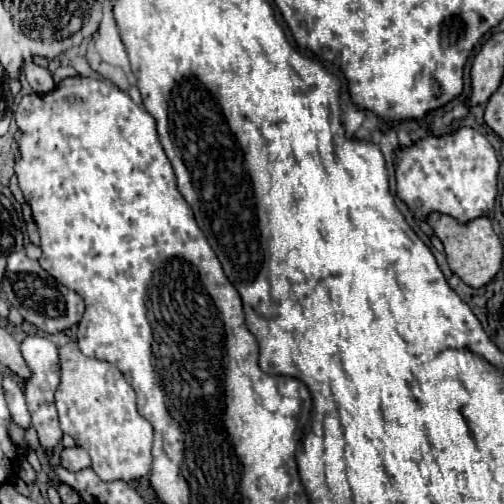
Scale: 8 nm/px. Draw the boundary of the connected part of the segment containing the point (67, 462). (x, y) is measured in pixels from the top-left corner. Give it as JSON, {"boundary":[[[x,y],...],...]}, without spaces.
{"boundary":[[[75,446],[75,448],[65,448],[65,450],[61,452],[61,466],[67,468],[69,472],[79,472],[79,470],[91,466],[91,458],[89,458],[89,454],[87,454],[83,448],[79,448],[79,446]]]}

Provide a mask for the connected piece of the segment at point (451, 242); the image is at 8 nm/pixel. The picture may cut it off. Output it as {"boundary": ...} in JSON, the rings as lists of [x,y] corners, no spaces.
{"boundary":[[[431,212],[427,216],[427,224],[435,230],[435,234],[439,236],[439,240],[445,246],[445,254],[447,254],[447,262],[449,268],[471,288],[481,288],[485,286],[501,268],[501,260],[503,260],[503,246],[499,236],[495,234],[491,220],[487,216],[479,216],[475,220],[469,222],[459,222],[447,214],[439,214],[439,212]]]}

